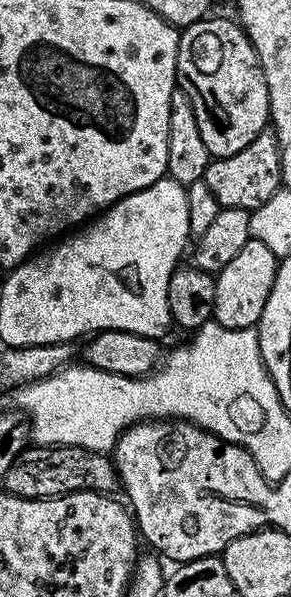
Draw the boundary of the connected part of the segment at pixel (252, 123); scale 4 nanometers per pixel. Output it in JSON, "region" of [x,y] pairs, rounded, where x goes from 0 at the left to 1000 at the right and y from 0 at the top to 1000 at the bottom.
{"region":[[[708,27],[619,52],[608,141],[656,168],[698,241],[732,265],[835,255],[928,209],[924,156],[869,72],[811,35]]]}

